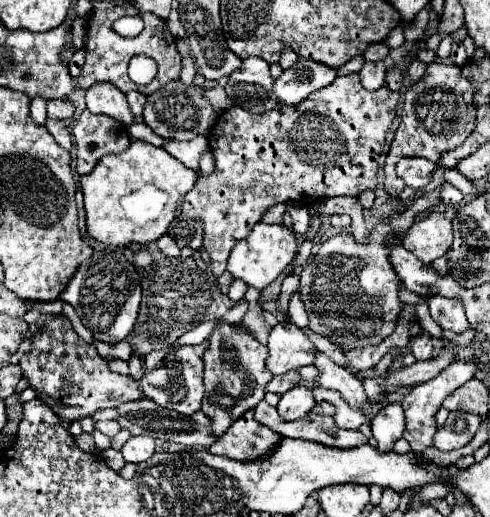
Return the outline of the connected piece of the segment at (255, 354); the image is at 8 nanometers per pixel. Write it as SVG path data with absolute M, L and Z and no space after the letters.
M219 324L209 336L209 342L211 346L203 354L205 398L201 410L211 418L211 430L215 430L215 436L221 438L237 418L263 400L267 392L265 386L273 374L265 366L267 348L245 332L243 326L235 328L233 324Z

